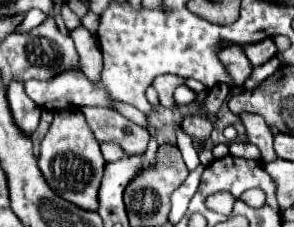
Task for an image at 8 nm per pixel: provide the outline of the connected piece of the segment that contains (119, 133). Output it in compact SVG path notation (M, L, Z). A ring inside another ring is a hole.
M82 108L82 114L92 128L98 142L116 142L126 154L144 154L148 148L150 134L146 128L132 124L128 118L108 108Z

